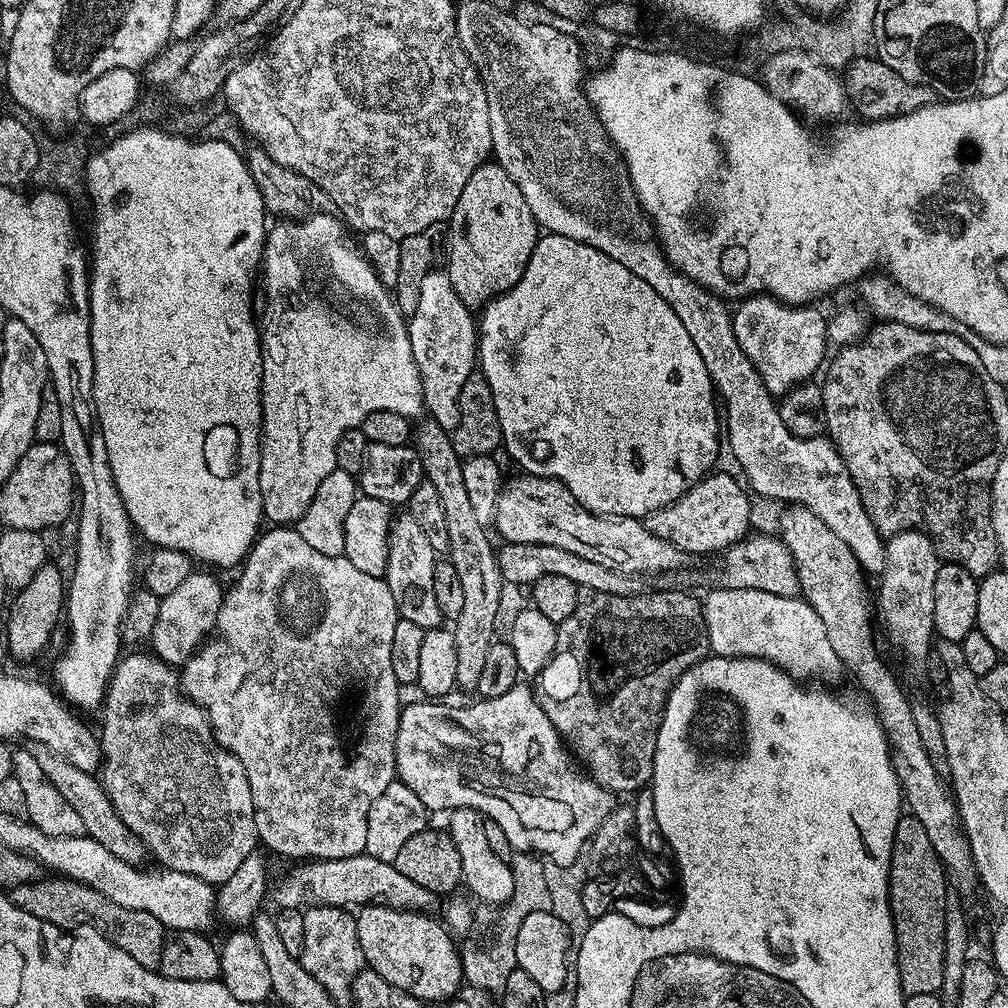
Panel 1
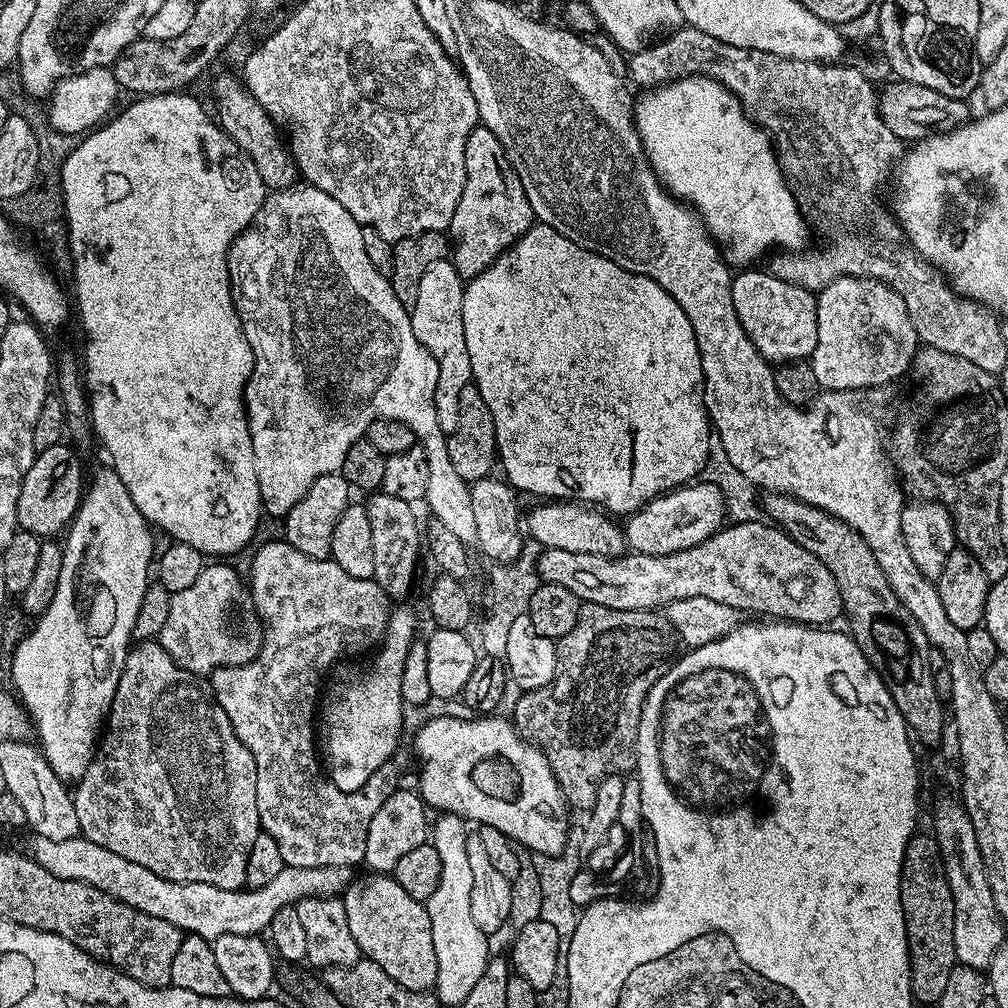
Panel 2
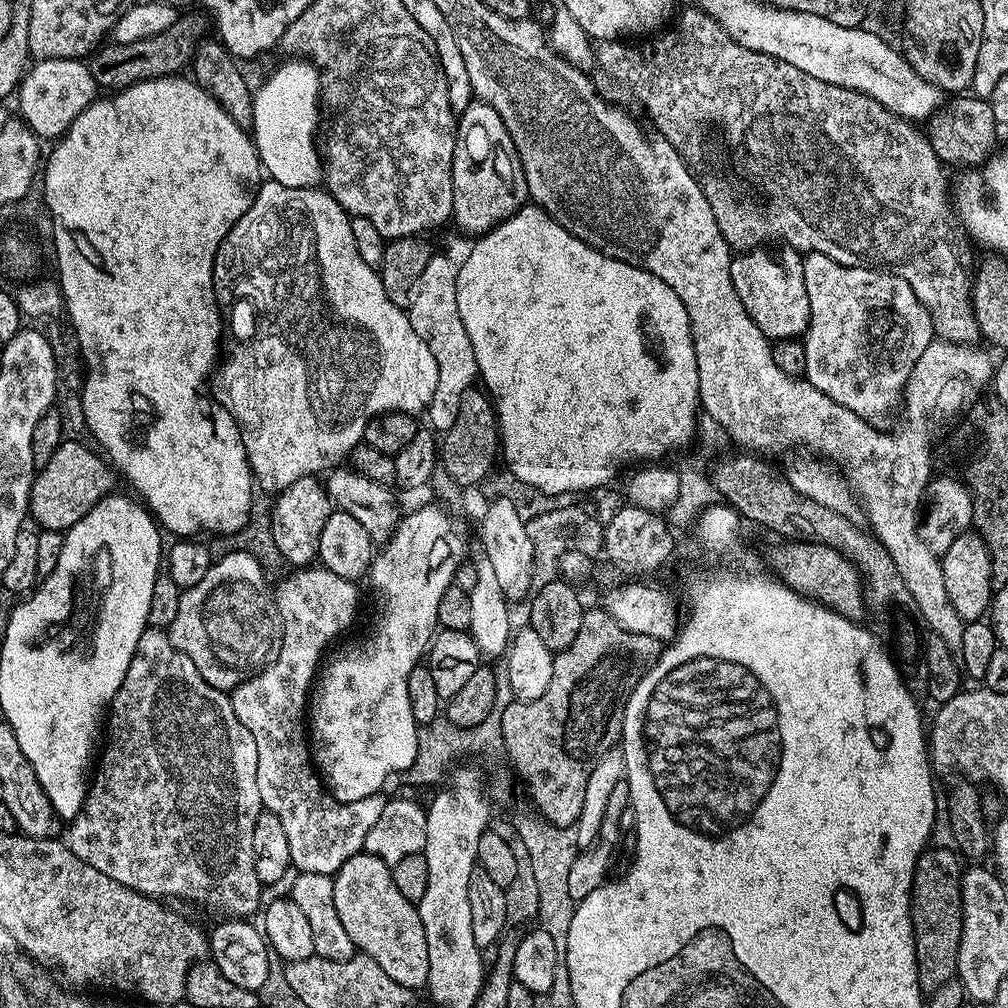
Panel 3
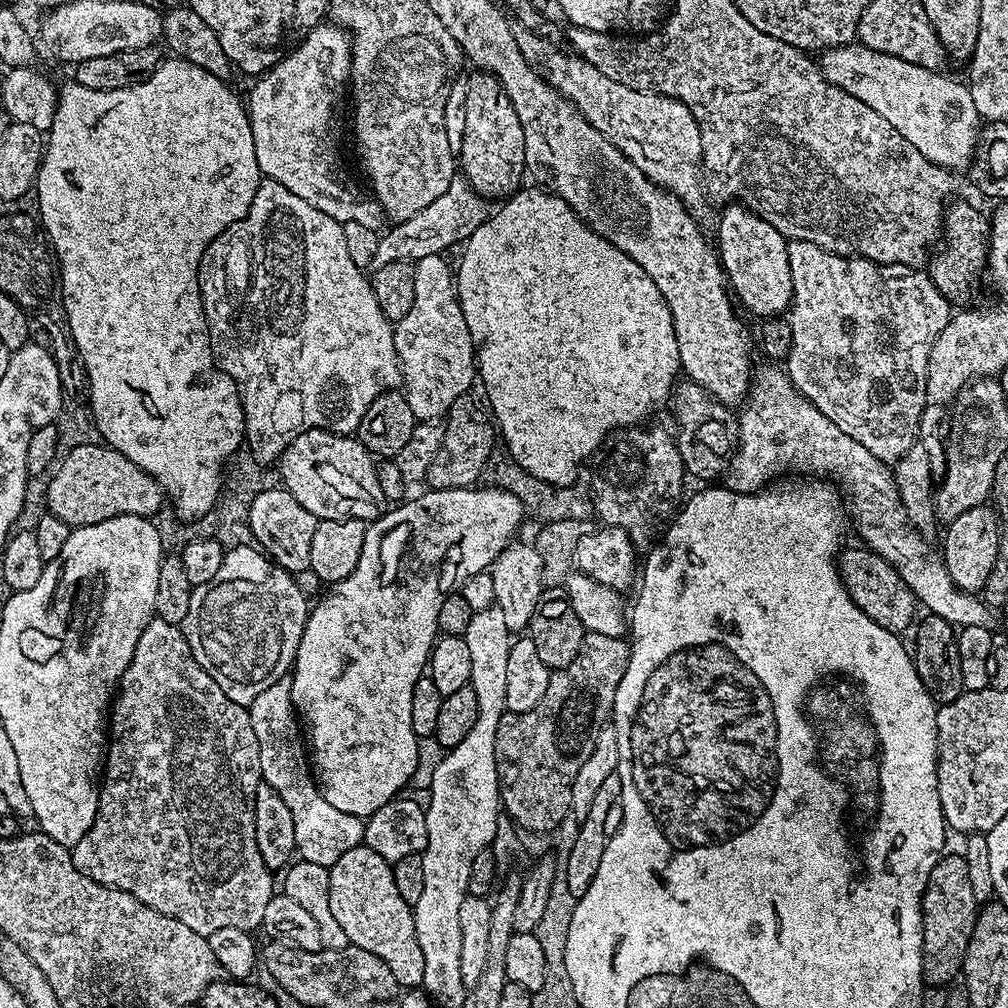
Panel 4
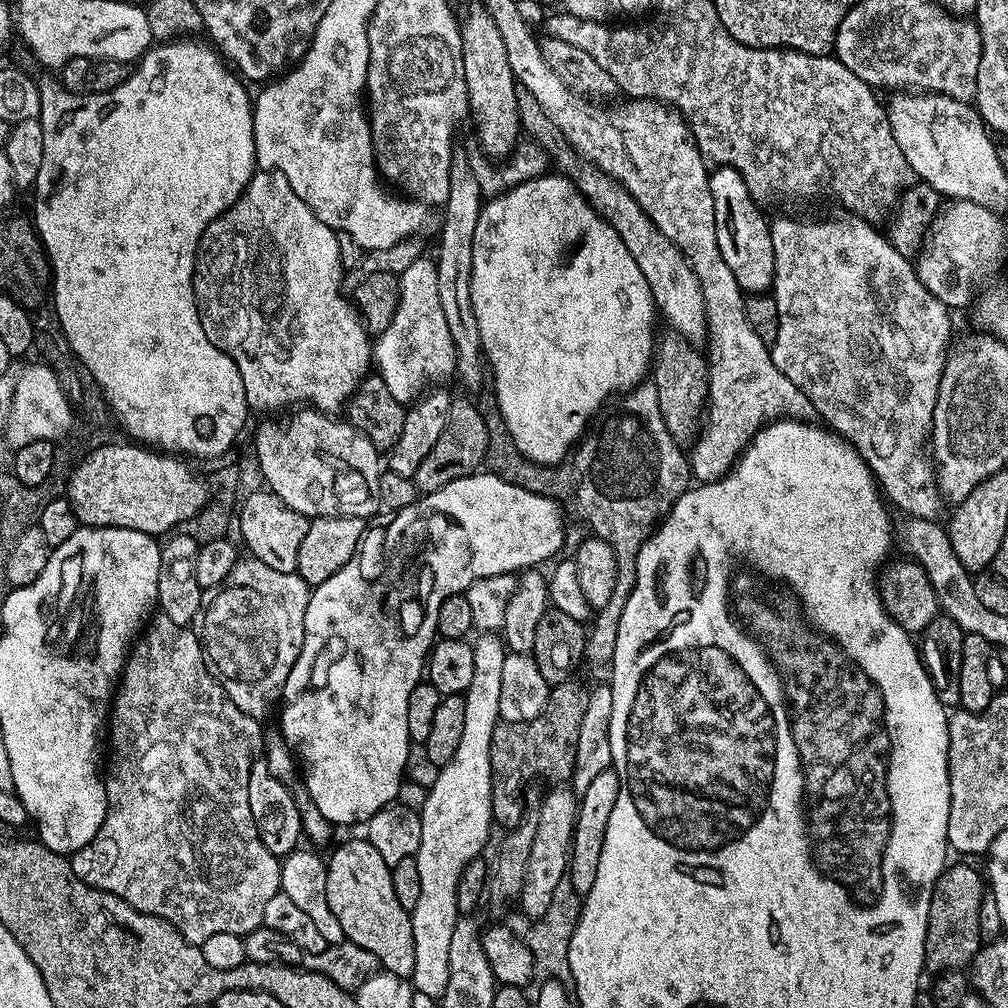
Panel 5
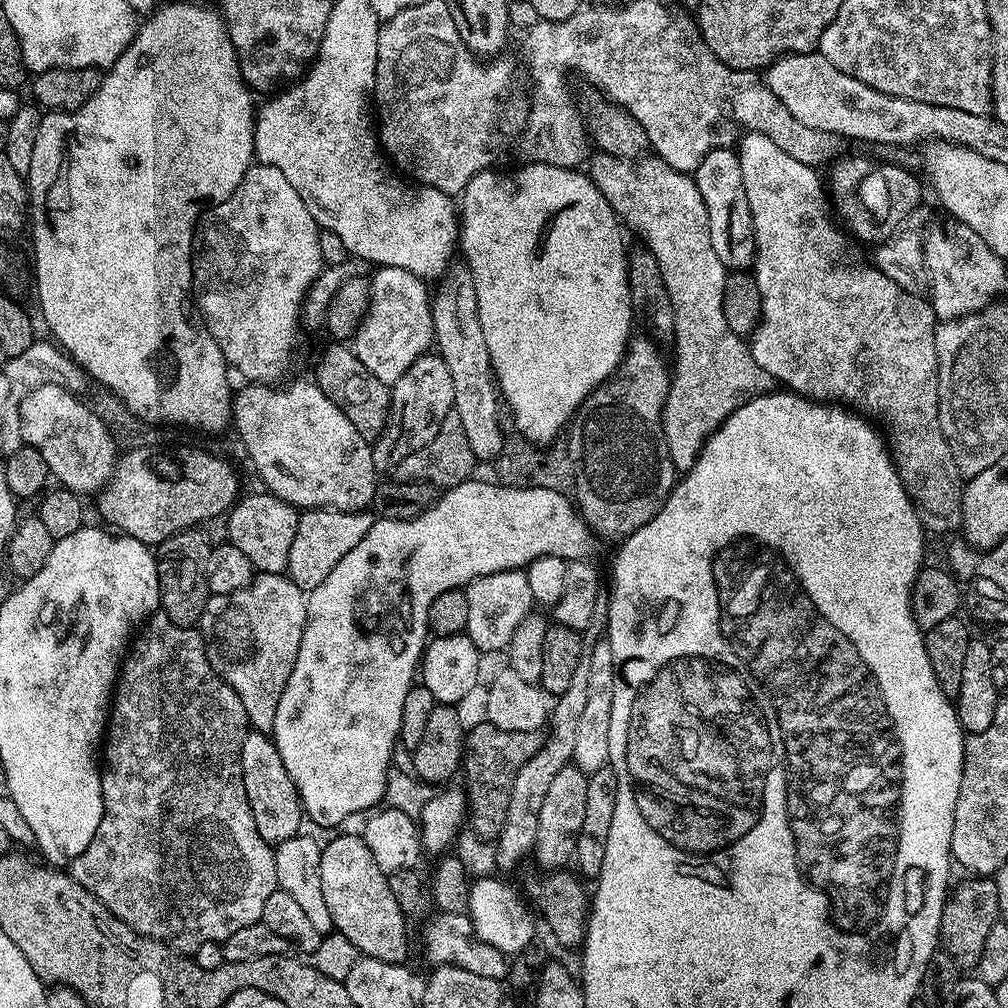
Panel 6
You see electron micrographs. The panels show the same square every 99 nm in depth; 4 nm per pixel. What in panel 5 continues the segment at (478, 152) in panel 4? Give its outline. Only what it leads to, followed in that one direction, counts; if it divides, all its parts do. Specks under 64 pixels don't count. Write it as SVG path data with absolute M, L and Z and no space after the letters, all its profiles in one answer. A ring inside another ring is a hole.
M476 2L468 8L469 16L463 18L460 24L460 37L464 53L462 54L462 70L466 74L468 83L468 106L471 109L471 119L476 119L476 140L480 143L479 151L485 157L509 155L522 136L520 122L520 101L518 99L518 85L514 74L510 70L510 61L506 58L506 46L502 42L502 33L498 30L494 18L490 18L484 11L483 3Z

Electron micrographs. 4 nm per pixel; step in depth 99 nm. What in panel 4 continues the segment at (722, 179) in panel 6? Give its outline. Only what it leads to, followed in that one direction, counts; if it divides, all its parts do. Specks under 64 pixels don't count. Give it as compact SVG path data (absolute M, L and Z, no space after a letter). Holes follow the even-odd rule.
M732 202L725 208L720 216L718 255L731 295L741 309L753 312L756 318L776 318L787 313L792 307L788 241L770 222L758 218L743 204Z

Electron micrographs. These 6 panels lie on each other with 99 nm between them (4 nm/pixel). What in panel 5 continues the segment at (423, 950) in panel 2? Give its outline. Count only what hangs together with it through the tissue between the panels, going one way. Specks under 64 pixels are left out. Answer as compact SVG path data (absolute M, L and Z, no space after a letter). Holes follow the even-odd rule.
M360 838L338 845L326 863L326 902L330 902L330 910L338 918L338 926L342 926L345 941L370 950L383 971L411 977L414 970L412 917L394 894L392 869L382 862L382 854L374 850L367 838Z

